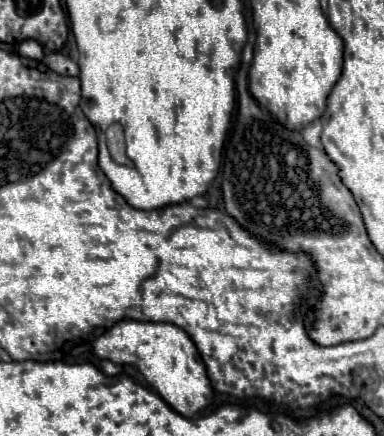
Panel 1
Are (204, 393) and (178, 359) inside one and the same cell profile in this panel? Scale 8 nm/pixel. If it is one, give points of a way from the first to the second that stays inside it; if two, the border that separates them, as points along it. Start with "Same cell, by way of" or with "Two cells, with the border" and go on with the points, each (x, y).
Same cell, by way of (181, 382)

